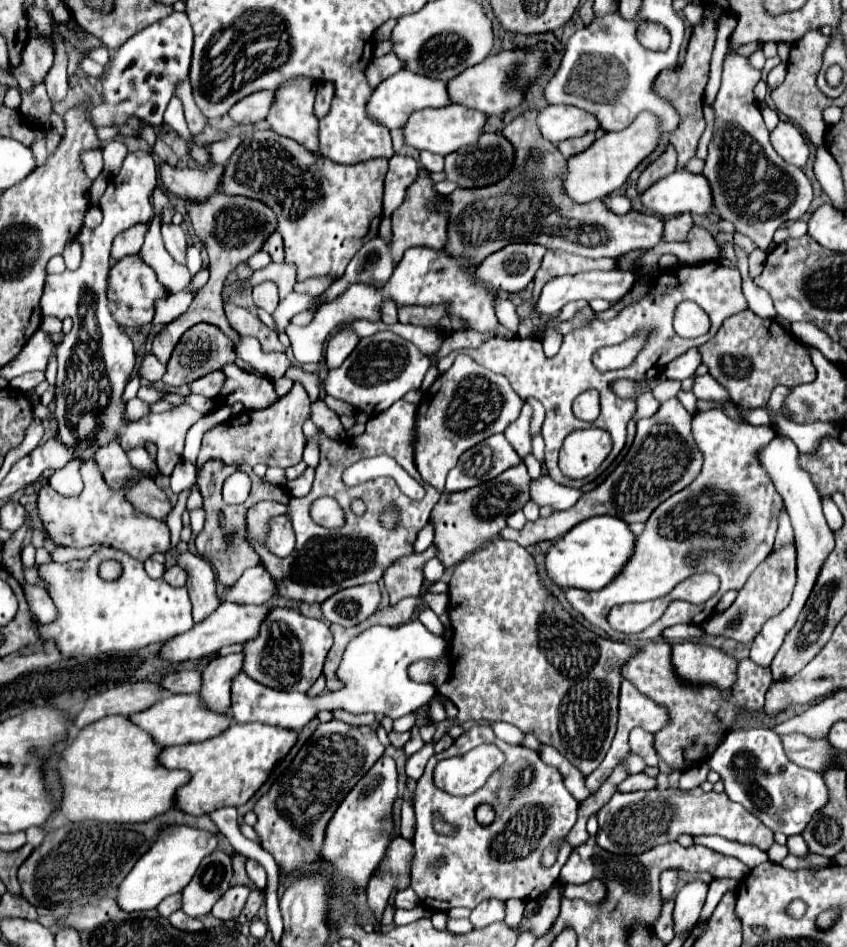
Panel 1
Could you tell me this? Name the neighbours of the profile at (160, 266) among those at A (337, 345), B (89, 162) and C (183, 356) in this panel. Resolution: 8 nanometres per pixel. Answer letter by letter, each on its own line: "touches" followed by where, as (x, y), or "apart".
A: apart
B: apart
C: apart

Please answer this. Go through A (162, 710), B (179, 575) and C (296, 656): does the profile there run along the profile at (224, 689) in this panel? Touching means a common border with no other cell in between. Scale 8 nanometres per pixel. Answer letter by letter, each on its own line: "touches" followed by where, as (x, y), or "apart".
A: touches (208, 706)
B: apart
C: touches (243, 660)

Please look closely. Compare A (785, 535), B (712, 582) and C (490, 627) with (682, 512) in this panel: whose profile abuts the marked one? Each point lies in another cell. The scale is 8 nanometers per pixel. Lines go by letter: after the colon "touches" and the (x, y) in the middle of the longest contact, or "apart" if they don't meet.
A: touches (777, 527)
B: touches (698, 573)
C: touches (620, 639)

